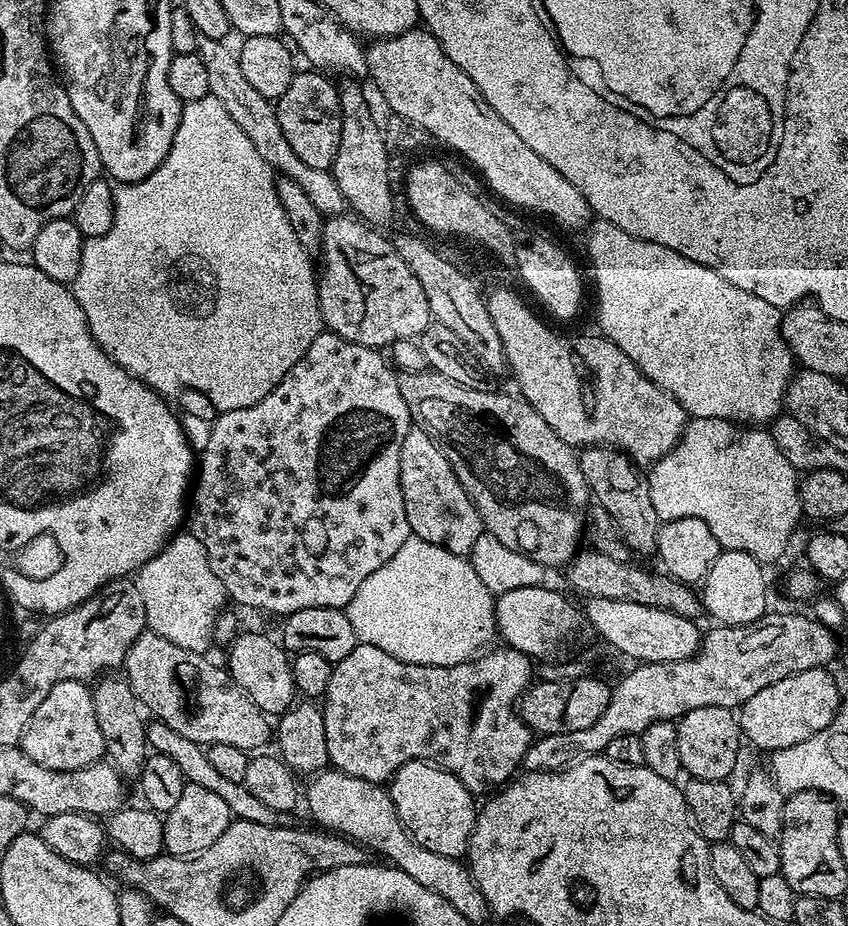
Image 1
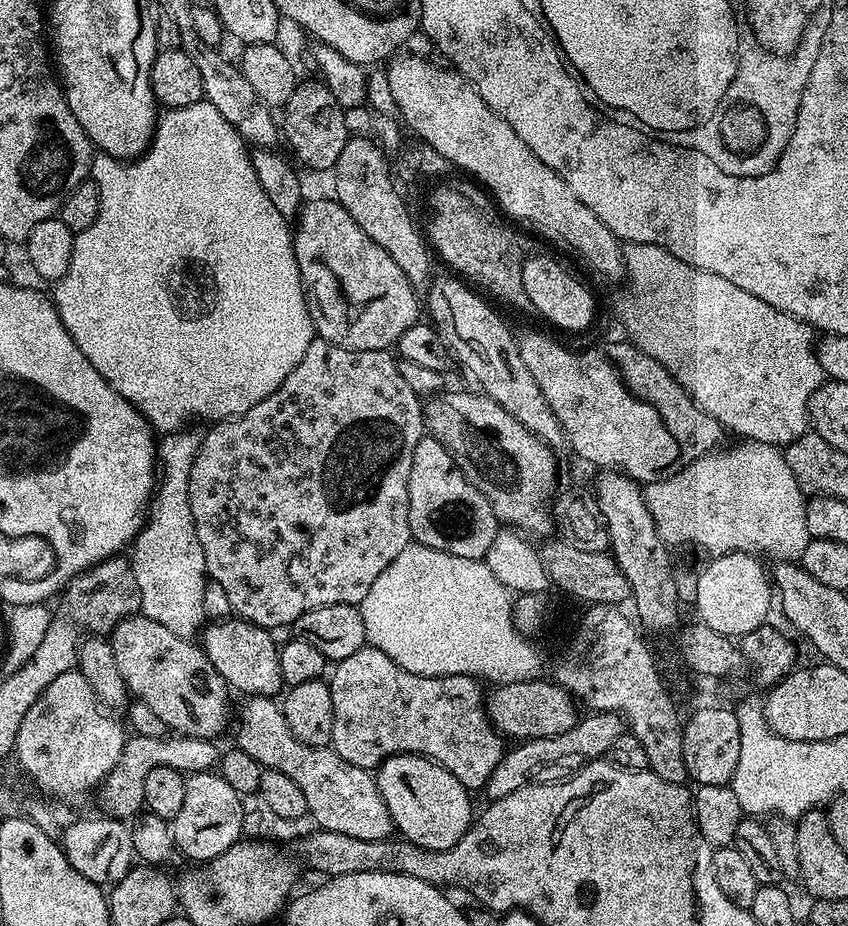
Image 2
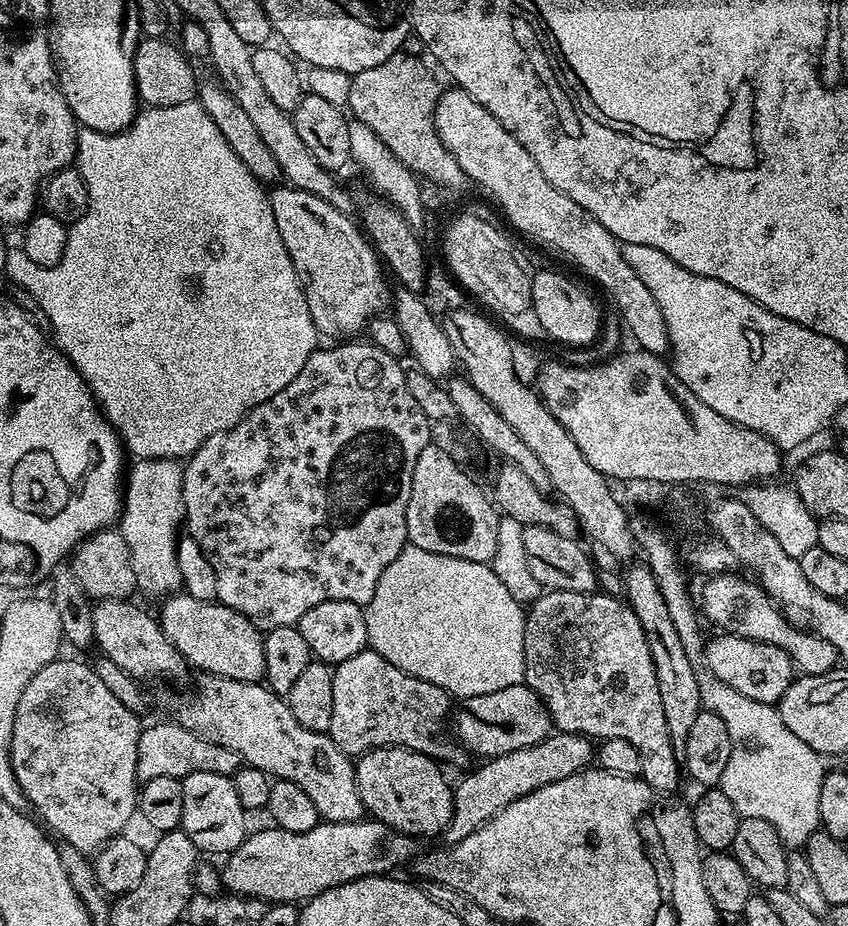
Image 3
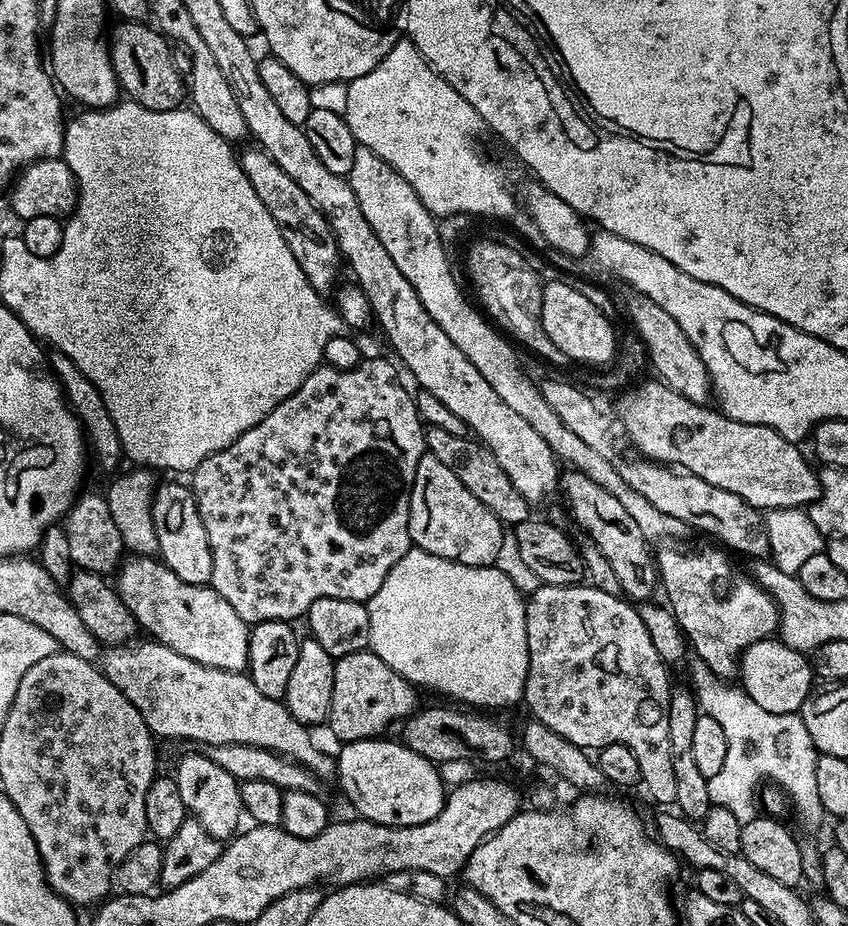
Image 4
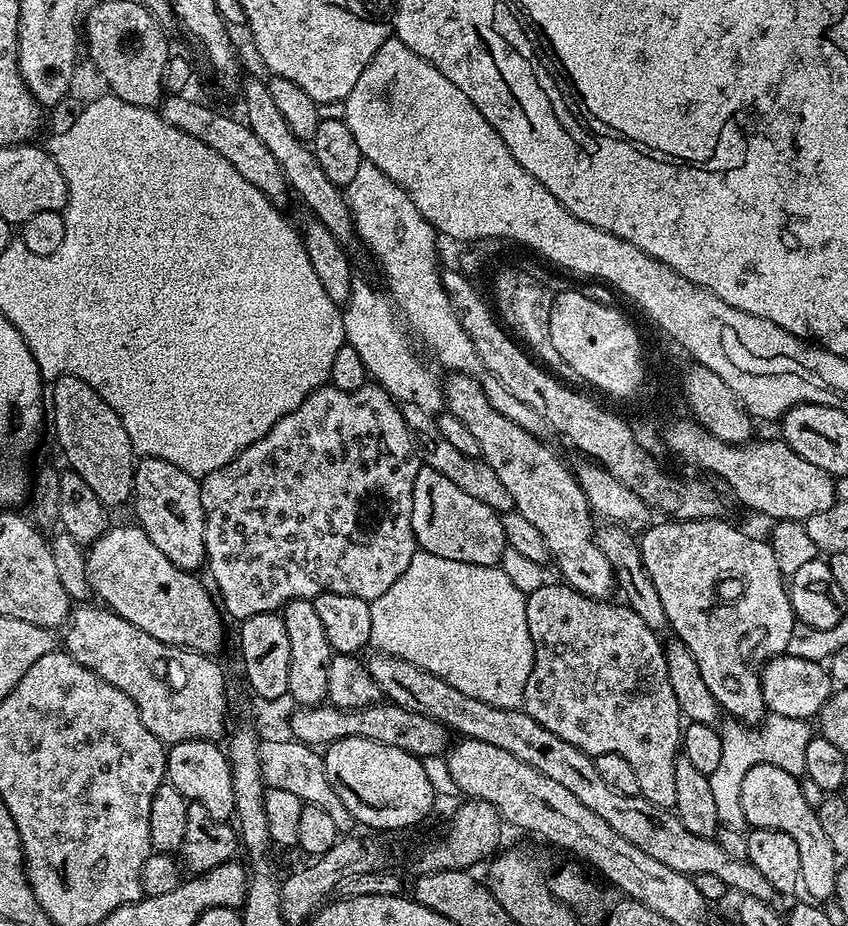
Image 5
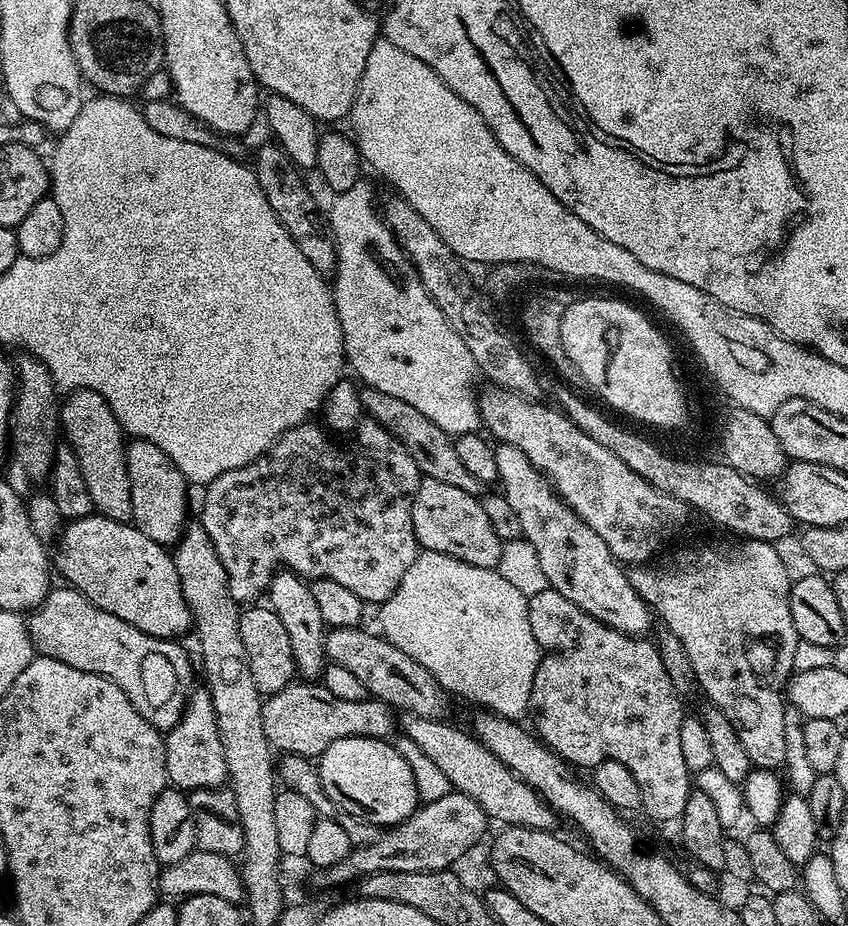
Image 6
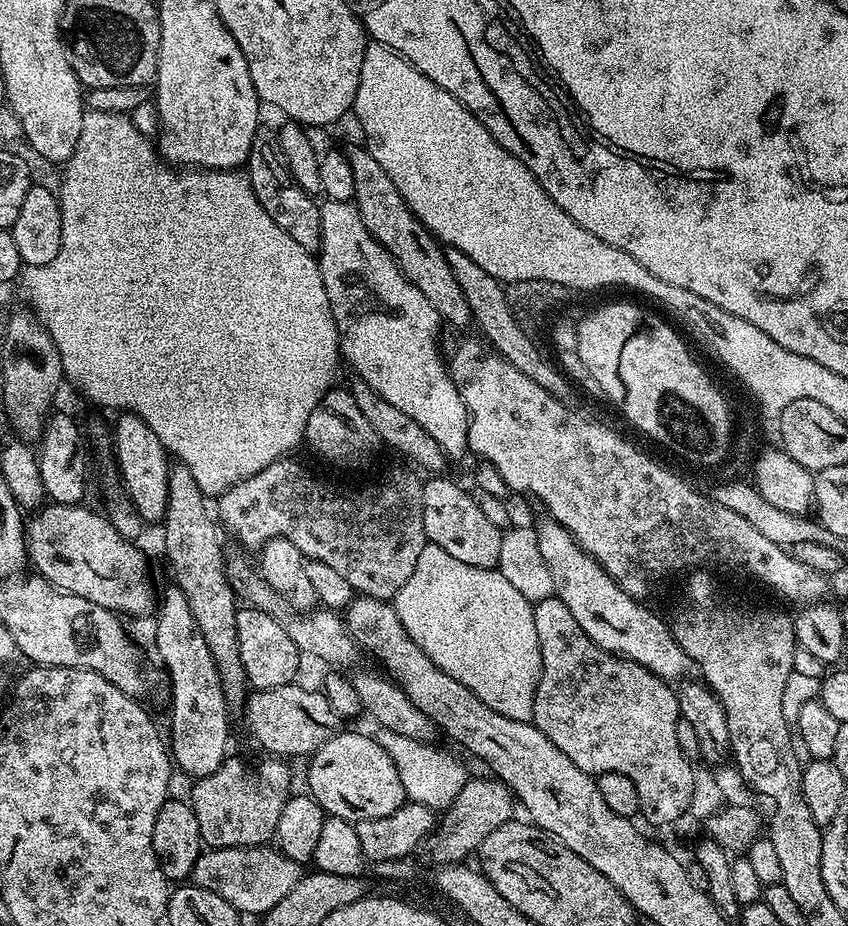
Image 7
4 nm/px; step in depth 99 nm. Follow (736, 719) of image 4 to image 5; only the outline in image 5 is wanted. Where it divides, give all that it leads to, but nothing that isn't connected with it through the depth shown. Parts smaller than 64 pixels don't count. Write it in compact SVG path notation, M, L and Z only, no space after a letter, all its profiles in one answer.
M775 714L769 715L759 726L749 726L731 718L725 719L719 725L718 729L722 738L722 766L718 766L718 770L714 770L714 774L708 776L708 781L710 791L714 793L714 803L723 827L739 832L745 831L746 823L739 802L739 790L746 772L752 766L769 763L789 771L796 777L804 776L806 746L810 739L808 727L810 724L807 720L786 718Z

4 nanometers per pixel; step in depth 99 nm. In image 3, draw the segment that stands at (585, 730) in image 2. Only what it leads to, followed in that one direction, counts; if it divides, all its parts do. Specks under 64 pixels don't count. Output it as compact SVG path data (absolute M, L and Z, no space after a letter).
M553 731L545 740L526 750L514 750L510 754L494 756L483 761L481 768L473 767L457 783L452 798L452 817L442 836L449 845L462 842L474 830L478 830L490 818L494 818L510 802L562 778L570 778L576 772L583 772L594 760L594 744L577 732Z

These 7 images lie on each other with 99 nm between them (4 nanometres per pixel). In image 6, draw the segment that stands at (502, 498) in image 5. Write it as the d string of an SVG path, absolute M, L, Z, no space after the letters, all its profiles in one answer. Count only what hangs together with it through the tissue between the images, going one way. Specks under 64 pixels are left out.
M367 386L360 388L360 407L406 449L410 458L414 458L421 477L446 482L446 486L458 486L458 490L466 490L474 497L481 495L482 485L478 482L478 478L474 478L474 474L470 474L470 470L462 466L458 454L454 454L453 437L438 426L434 426L434 422L430 422L426 414L414 410L414 406L402 402L399 398L394 398L390 394L382 394L382 390L374 390Z

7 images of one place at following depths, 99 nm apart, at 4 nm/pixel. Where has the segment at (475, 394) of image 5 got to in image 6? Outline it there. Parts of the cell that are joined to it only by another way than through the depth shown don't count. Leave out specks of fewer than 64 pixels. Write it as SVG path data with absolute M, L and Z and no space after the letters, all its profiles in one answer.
M497 443L494 449L500 475L498 484L499 487L504 487L501 488L502 495L506 498L506 502L510 502L510 507L518 518L523 539L528 540L530 546L534 546L534 551L538 554L538 562L546 573L548 587L562 594L562 598L570 598L574 606L578 606L598 622L619 632L625 632L628 636L643 637L646 633L644 631L651 626L652 620L654 624L653 613L647 602L628 581L628 572L610 554L606 542L602 542L602 538L598 538L598 534L594 534L594 530L590 530L590 526L586 526L586 522L582 522L582 518L578 518L578 514L570 510L568 503L560 499L550 481L532 465L530 458L526 458L526 454L522 454L522 450L501 443Z

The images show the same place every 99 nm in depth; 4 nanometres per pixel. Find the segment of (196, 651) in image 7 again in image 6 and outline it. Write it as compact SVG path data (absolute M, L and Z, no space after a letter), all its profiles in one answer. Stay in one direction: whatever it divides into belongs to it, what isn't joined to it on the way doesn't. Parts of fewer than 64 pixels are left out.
M206 690L193 691L179 722L167 729L164 753L169 781L181 790L219 788L228 779L226 754L222 754L222 738L218 734L216 715L210 694Z

